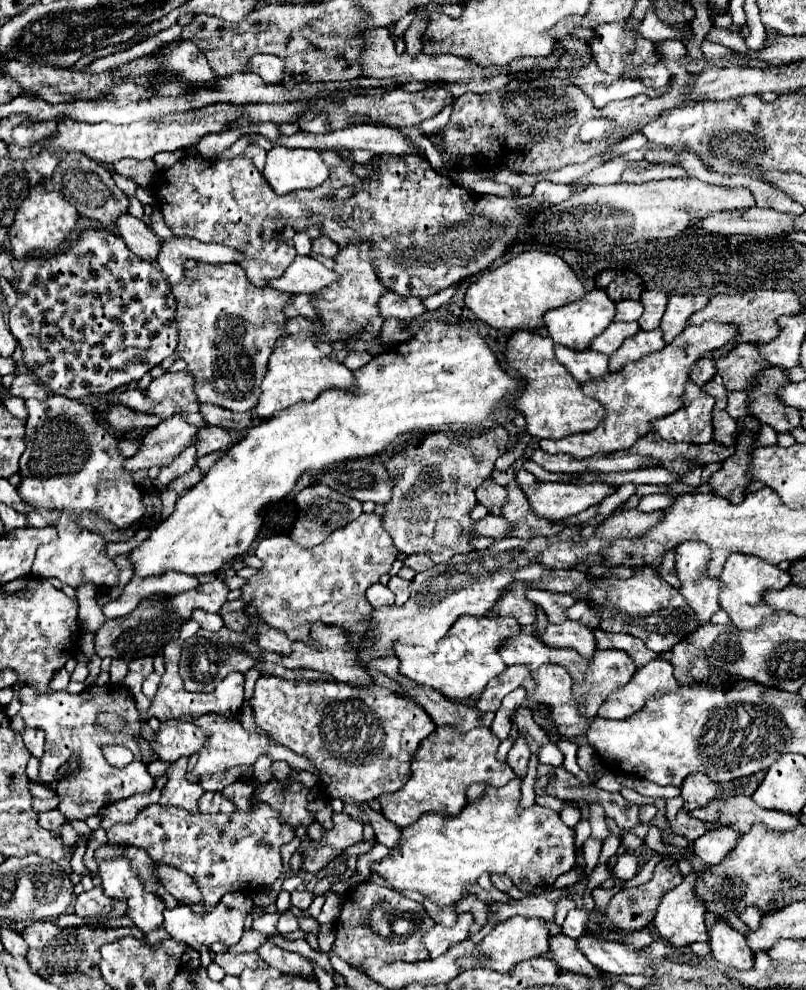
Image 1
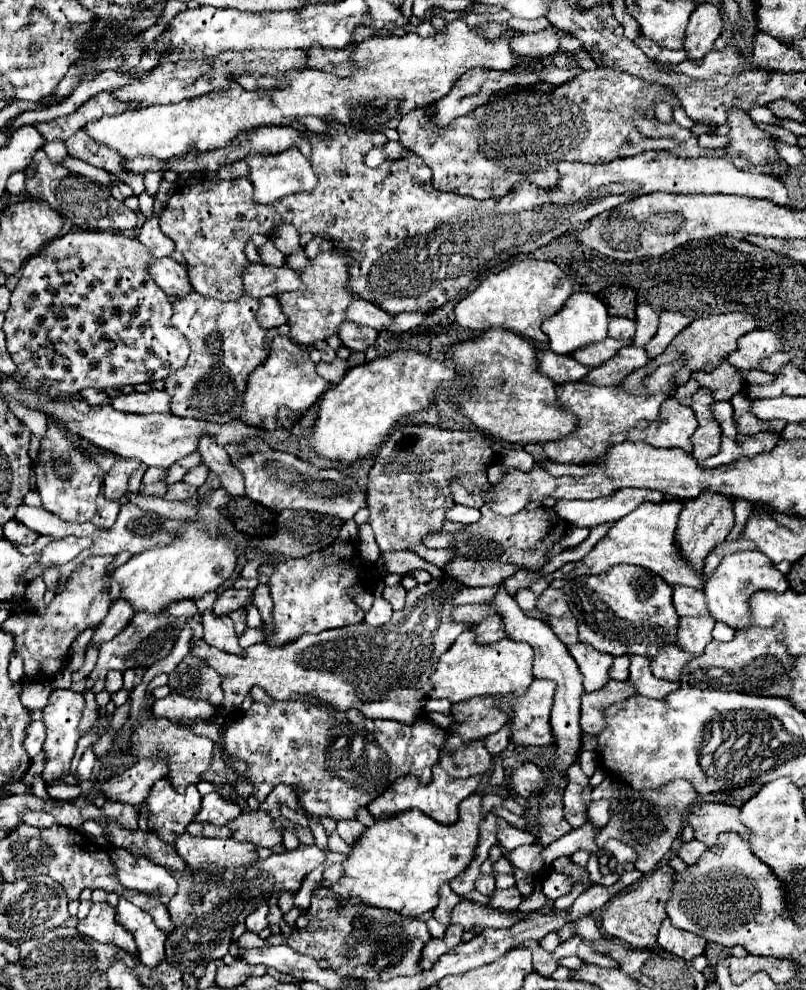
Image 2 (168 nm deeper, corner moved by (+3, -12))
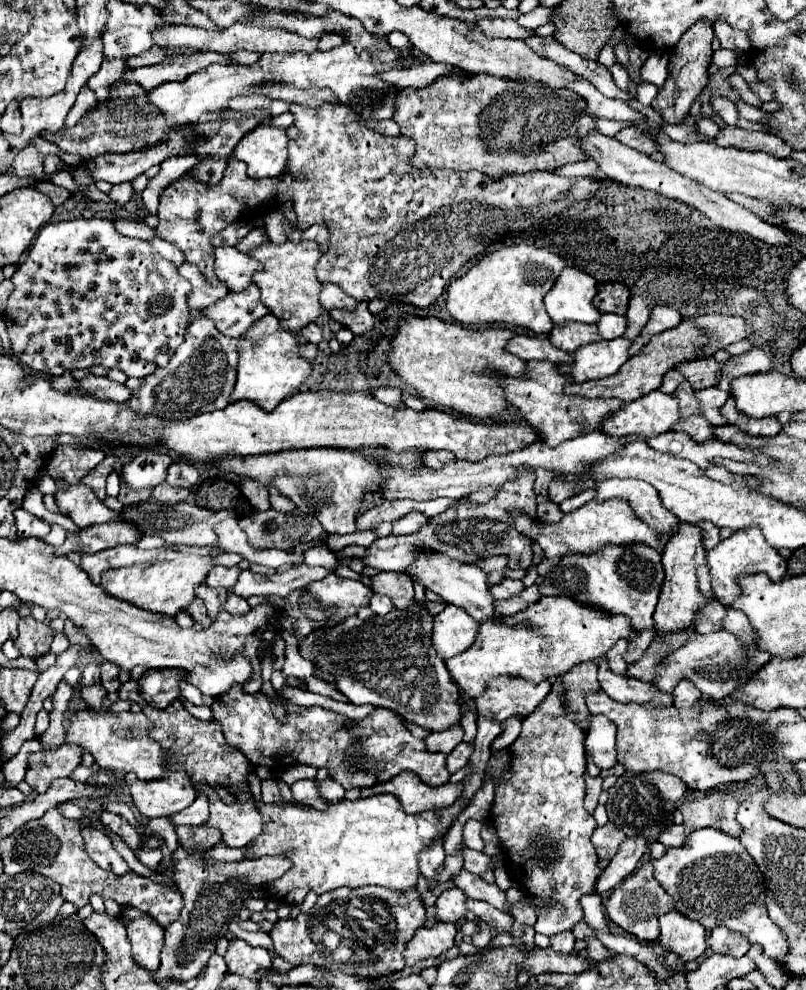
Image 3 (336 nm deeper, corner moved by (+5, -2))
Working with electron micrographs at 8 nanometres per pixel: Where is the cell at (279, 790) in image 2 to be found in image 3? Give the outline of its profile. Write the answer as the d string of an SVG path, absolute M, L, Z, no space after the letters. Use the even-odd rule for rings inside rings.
M290 766L290 768L286 768L286 770L278 776L278 780L282 780L282 782L288 784L288 786L292 786L294 782L304 780L304 778L314 780L316 772L318 772L318 770L316 770L314 766Z

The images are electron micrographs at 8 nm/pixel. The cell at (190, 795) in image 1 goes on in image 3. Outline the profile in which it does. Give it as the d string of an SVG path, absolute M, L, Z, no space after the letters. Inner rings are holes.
M182 770L166 772L162 780L148 782L126 774L126 786L132 794L136 808L146 818L174 816L196 800L194 782Z

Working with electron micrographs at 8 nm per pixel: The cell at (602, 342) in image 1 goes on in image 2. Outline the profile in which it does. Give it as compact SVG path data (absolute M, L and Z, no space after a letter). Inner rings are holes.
M606 338L602 342L594 342L592 346L584 346L570 356L576 358L576 362L588 366L588 368L596 368L596 366L604 364L608 358L612 358L626 344L630 344L630 342L620 342L620 340L614 340L614 338Z

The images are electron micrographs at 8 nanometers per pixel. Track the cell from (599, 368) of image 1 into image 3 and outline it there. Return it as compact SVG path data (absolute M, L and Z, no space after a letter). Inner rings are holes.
M516 334L506 350L518 358L522 358L524 362L532 362L532 360L548 360L554 364L570 364L570 360L574 360L572 354L554 348L550 344L548 338L536 338L536 336L526 336L526 334Z

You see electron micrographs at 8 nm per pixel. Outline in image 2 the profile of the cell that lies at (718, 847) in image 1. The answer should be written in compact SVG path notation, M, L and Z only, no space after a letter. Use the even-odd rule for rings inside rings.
M690 840L690 842L684 842L684 844L680 846L678 856L680 856L686 864L694 864L694 862L700 858L700 854L704 854L704 850L706 850L706 846L704 846L702 842Z

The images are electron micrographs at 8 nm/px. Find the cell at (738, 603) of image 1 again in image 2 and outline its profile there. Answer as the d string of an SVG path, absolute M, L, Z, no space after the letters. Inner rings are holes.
M740 550L734 554L728 554L720 566L714 570L714 574L704 584L704 594L708 608L712 612L712 618L718 622L724 622L736 630L746 628L750 624L750 606L748 598L758 590L772 590L772 592L786 592L788 580L782 572L776 570L776 566L770 562L766 554L760 550Z

